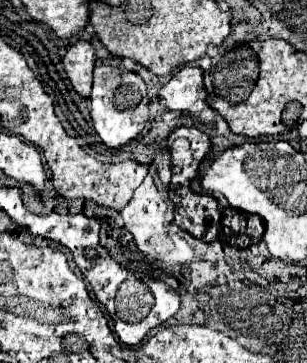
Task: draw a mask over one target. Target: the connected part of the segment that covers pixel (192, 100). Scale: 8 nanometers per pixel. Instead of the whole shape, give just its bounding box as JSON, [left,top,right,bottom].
[160,65,214,125]

